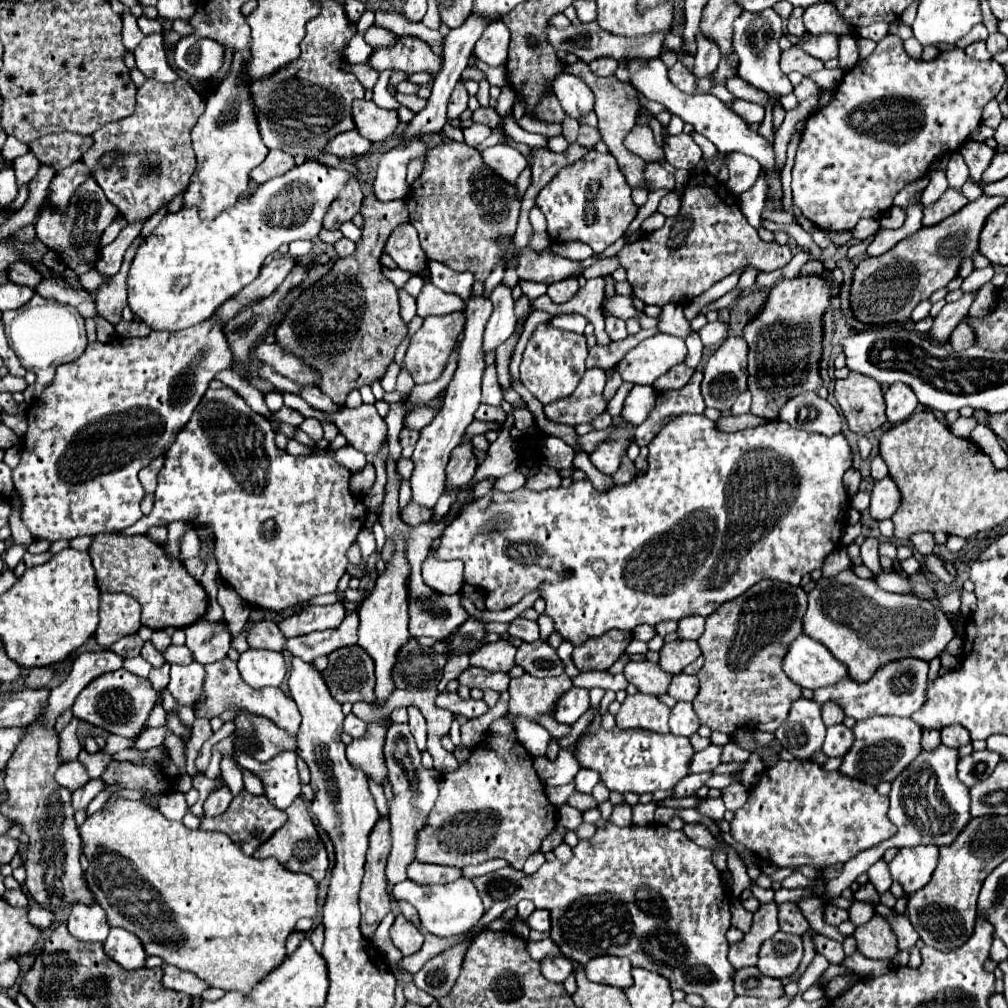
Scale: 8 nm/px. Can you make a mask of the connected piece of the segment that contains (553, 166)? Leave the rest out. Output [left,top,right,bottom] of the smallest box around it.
[521,143,593,209]

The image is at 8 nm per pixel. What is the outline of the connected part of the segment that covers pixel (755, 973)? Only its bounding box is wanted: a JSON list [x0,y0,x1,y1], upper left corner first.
[733,967,785,999]

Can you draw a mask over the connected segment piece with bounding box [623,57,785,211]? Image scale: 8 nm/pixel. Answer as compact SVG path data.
M629 59L629 61L623 61L625 67L629 69L629 81L631 85L647 99L651 101L657 101L661 105L665 105L673 115L681 117L683 121L691 123L695 127L697 133L705 135L721 153L747 153L749 157L757 159L759 165L763 167L765 171L765 179L767 179L767 209L769 211L785 211L785 205L783 205L783 187L781 187L781 171L777 169L777 163L775 163L775 151L773 151L773 145L763 137L759 135L757 131L751 131L749 125L745 123L743 117L739 117L733 109L729 109L721 99L715 99L713 95L687 95L687 93L681 93L667 77L667 67L663 65L661 59Z

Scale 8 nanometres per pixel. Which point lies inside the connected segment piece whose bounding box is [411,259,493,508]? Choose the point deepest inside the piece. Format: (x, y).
(462, 395)

